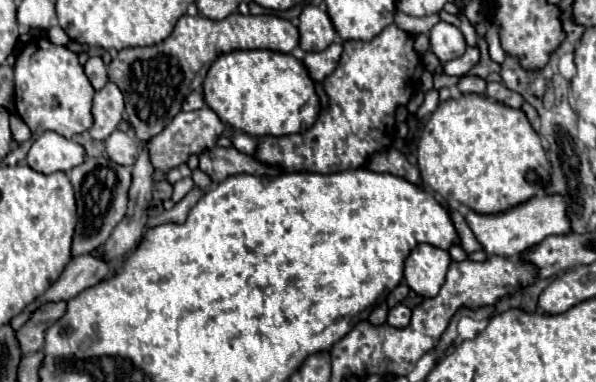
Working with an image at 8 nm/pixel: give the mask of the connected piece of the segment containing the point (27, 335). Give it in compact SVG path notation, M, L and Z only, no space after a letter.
M54 302L54 304L44 304L40 310L36 310L32 314L32 318L20 328L20 332L16 334L18 344L22 354L30 354L36 352L44 346L44 338L46 338L46 330L58 322L58 318L62 318L62 314L66 314L66 302Z

